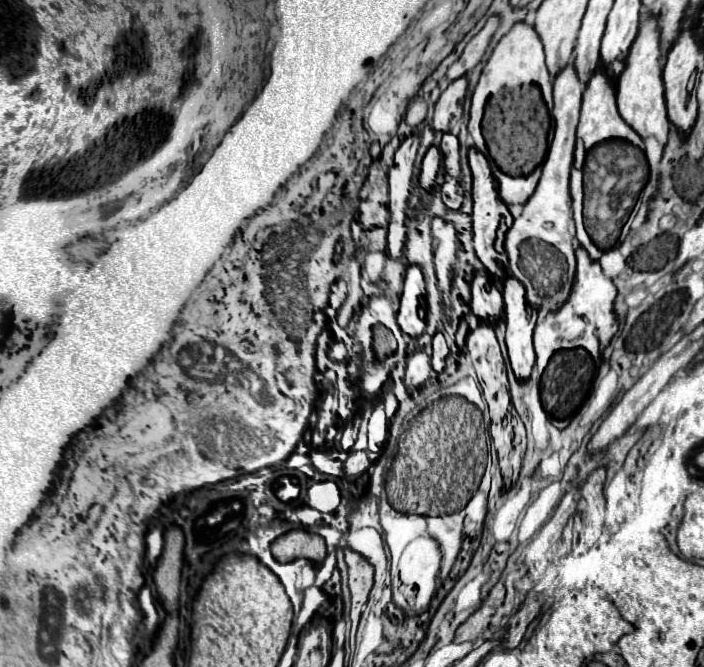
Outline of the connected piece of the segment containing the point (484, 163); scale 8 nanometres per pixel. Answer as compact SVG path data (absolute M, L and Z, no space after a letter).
M477 147L469 149L469 165L471 165L471 171L473 171L473 213L471 213L471 219L473 219L475 253L493 277L503 279L509 271L509 259L507 259L507 253L503 249L497 249L497 245L495 245L497 243L497 229L499 229L501 223L511 227L513 217L511 217L507 205L499 197L499 187L497 187L497 181L495 181L493 173L491 173L487 157Z

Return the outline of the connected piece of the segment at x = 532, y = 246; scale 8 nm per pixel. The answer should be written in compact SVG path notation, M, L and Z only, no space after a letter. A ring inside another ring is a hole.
M573 61L557 73L553 81L553 119L555 137L543 163L543 175L531 199L525 203L521 217L517 217L517 279L527 289L527 301L538 308L537 322L557 309L569 295L576 273L576 257L573 253L573 237L569 233L571 197L569 197L569 171L573 167L575 129L579 119L583 83L577 77Z

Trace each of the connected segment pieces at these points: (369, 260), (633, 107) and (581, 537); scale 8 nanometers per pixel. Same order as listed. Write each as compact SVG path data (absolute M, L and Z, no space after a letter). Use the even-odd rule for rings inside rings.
M369 251L362 267L362 275L371 282L381 285L383 265L386 263L386 254L381 251Z
M653 15L645 19L645 23L639 29L637 39L633 41L629 55L625 59L625 69L619 75L615 83L617 91L617 107L621 117L629 127L633 127L643 139L653 135L659 139L659 143L667 143L669 135L669 119L667 119L667 105L665 105L665 85L663 85L663 69L661 69L661 35L659 35L659 25Z
M605 465L597 467L589 479L585 479L581 487L581 503L577 509L575 525L573 525L573 551L587 551L593 541L599 539L599 533L603 529L603 517L605 517L605 479L607 479L607 469Z

